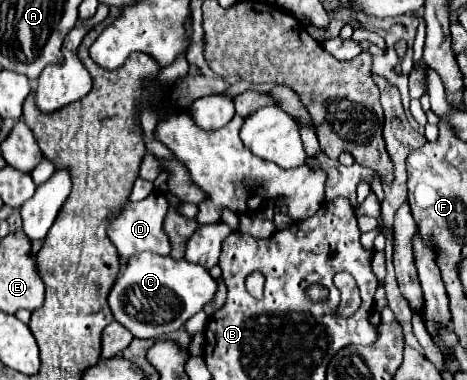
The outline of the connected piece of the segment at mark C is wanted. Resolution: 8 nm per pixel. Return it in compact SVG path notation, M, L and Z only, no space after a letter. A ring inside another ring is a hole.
M140 252L128 258L126 266L122 266L122 272L108 294L108 306L114 320L120 322L134 338L156 340L184 326L190 316L200 312L204 304L214 298L216 288L216 280L198 264L154 252ZM128 308L134 312L128 312Z

